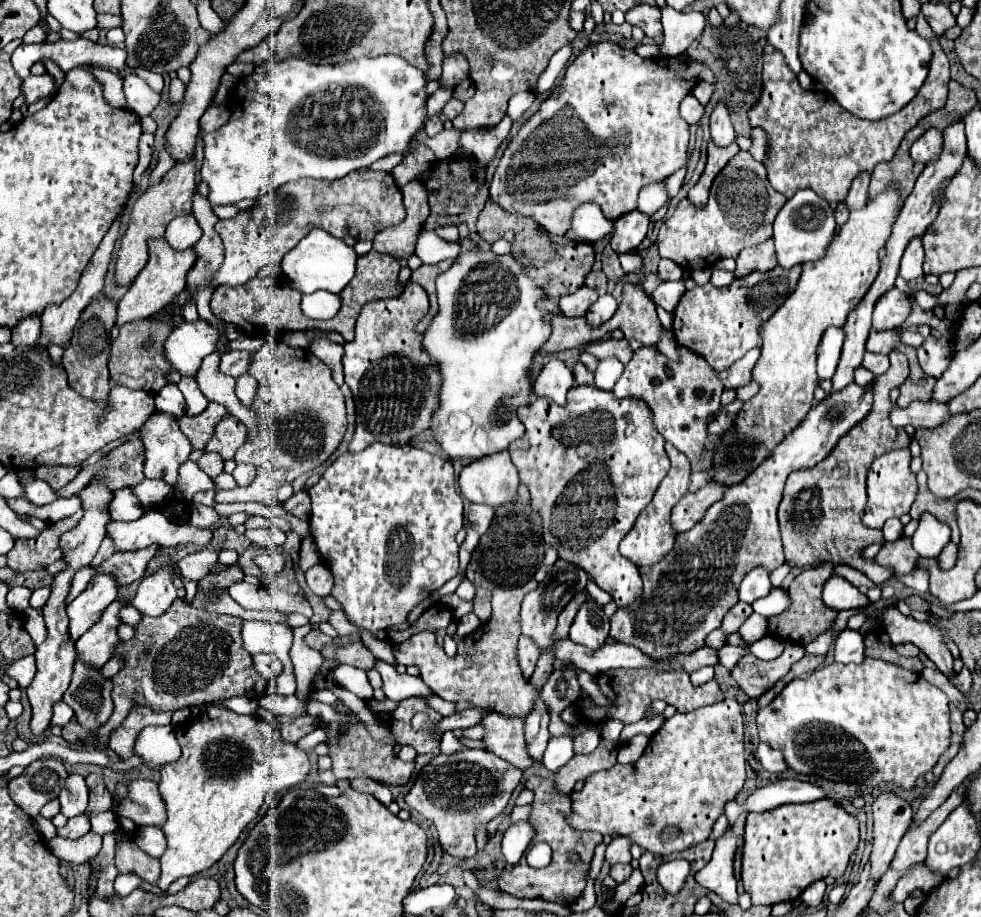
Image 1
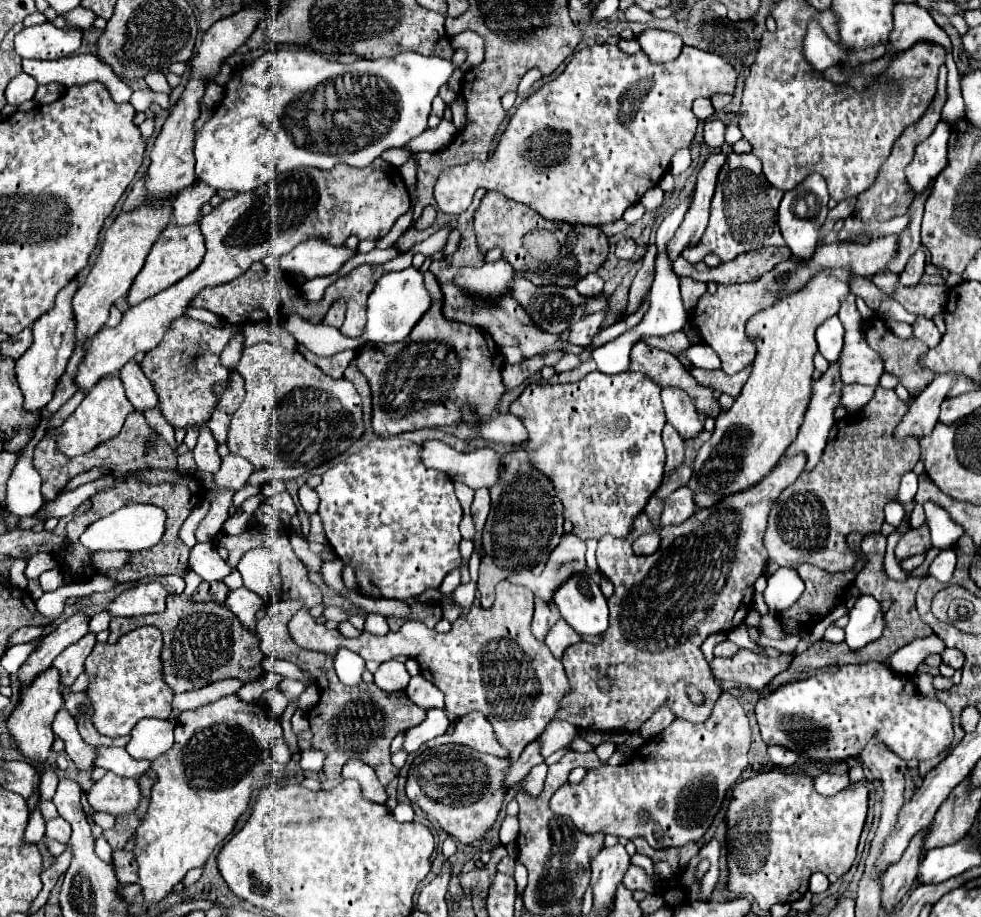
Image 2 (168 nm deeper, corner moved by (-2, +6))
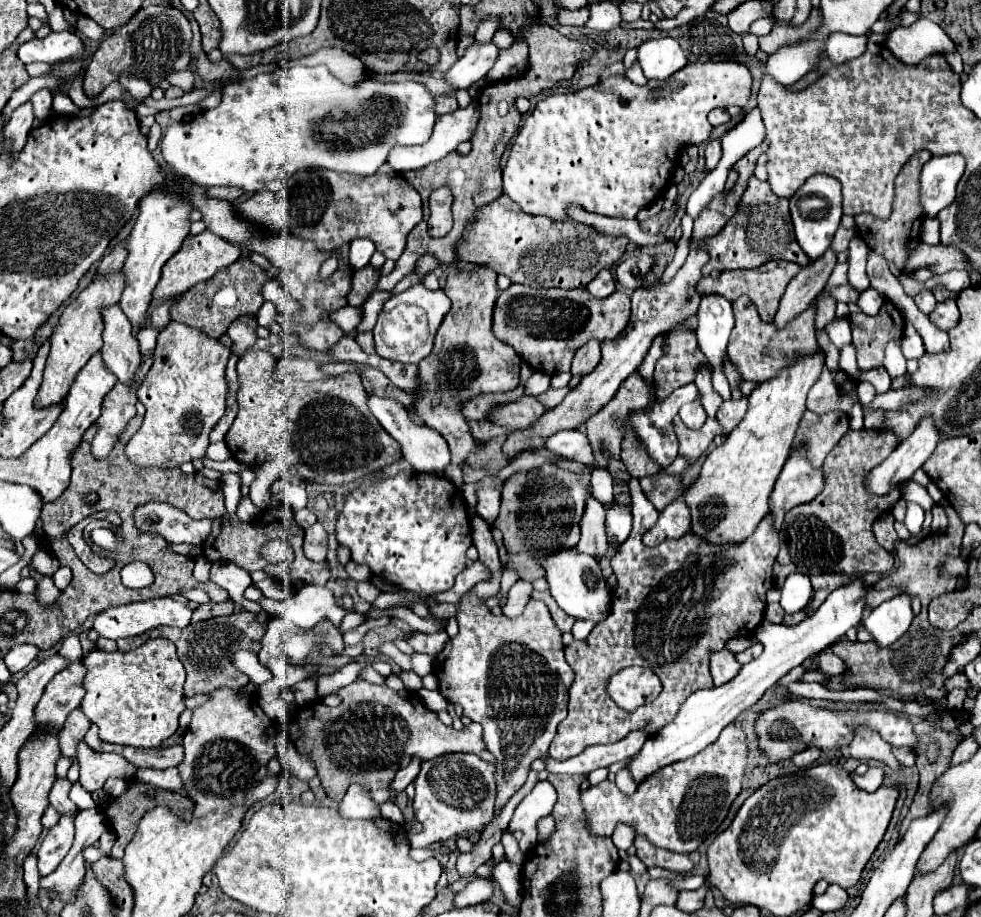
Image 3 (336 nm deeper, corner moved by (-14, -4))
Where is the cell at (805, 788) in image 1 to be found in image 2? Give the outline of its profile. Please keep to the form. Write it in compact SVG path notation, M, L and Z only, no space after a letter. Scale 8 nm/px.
M823 773L819 777L815 777L813 781L815 791L821 795L835 795L841 789L845 789L849 785L849 775L831 775L831 773Z

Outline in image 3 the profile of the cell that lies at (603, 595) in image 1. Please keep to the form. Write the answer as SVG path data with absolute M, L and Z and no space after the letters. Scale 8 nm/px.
M617 505L607 509L607 539L613 545L621 545L631 533L631 513L627 507Z

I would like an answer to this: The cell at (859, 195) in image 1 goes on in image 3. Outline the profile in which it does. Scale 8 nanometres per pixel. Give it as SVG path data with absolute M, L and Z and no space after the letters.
M829 249L825 255L815 259L811 265L803 267L793 277L793 281L787 285L781 297L779 309L773 319L777 327L785 327L795 315L799 315L799 311L803 311L803 307L807 307L807 303L811 303L811 299L815 299L823 291L835 263L837 255Z

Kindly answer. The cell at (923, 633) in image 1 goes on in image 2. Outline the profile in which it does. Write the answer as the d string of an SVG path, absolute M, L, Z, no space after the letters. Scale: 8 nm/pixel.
M945 647L943 649L943 653L941 653L941 659L943 659L943 663L947 663L947 665L951 665L953 669L961 669L963 667L963 653L959 651L959 649L953 649L953 647Z

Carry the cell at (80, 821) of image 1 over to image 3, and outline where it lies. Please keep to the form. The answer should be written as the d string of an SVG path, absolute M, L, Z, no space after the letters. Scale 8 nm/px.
M61 815L59 823L53 825L47 833L47 837L43 839L39 851L37 851L37 869L39 875L49 875L57 869L57 865L61 863L61 859L67 855L67 851L71 849L73 843L73 815Z

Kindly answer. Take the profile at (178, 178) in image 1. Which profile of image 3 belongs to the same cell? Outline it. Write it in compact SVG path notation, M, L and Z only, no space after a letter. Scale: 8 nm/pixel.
M115 273L109 279L101 279L101 281L93 281L89 287L85 287L79 297L75 301L71 301L61 317L59 323L53 327L53 333L49 337L51 345L49 345L49 357L47 357L47 365L45 365L45 373L43 373L43 383L39 387L39 393L35 397L35 407L43 409L43 407L51 407L51 405L59 405L71 383L75 381L77 373L83 369L83 365L101 349L103 339L101 339L101 331L103 331L103 319L101 319L101 309L107 305L117 305L119 297L123 293L123 275Z

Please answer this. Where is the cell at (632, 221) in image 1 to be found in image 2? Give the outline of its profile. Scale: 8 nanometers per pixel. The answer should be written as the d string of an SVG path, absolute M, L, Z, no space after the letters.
M623 237L617 241L617 249L615 249L619 259L629 259L635 253L635 239L633 237Z

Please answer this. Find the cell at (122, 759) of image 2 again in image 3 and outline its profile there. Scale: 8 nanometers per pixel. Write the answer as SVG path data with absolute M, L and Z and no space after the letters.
M137 769L135 779L143 779L155 787L167 789L167 791L181 791L183 783L181 783L181 775L177 769L163 769L163 771L151 771L151 769Z

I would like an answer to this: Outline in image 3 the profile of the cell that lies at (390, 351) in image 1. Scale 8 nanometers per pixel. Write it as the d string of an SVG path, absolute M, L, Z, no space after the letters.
M483 265L475 271L453 273L447 277L443 291L451 299L451 311L445 315L437 331L431 355L419 363L421 387L413 395L417 401L417 415L427 427L437 429L449 443L451 462L445 468L444 476L461 488L464 485L463 465L469 453L475 451L475 441L461 415L461 403L479 393L513 391L519 387L521 359L513 347L495 339L491 331L493 301L499 295L497 273L491 271L491 267Z

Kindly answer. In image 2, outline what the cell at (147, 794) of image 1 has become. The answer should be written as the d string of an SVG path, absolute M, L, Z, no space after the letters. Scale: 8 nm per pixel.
M107 773L87 793L87 801L95 811L105 811L117 817L119 813L133 813L143 795L139 793L139 779Z

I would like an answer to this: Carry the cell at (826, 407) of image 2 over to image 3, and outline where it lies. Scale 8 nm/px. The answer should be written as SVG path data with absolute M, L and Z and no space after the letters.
M801 451L789 457L785 463L775 489L771 493L769 515L773 517L773 529L779 531L783 517L789 509L813 501L823 489L825 477L821 469L813 469L807 459L803 459Z

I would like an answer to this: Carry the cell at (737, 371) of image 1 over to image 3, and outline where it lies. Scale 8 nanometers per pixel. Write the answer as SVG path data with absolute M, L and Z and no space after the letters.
M729 399L725 401L719 411L717 411L717 421L721 423L721 429L723 429L723 435L729 435L735 425L745 417L745 411L747 411L747 399Z

